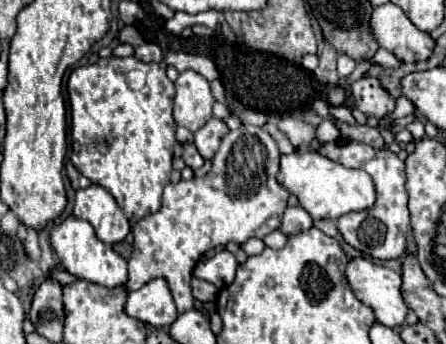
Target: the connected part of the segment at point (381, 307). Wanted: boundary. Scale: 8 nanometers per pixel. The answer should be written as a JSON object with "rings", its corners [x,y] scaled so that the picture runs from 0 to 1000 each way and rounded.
{"rings":[[[791,750],[778,767],[778,814],[783,814],[787,843],[796,849],[800,872],[809,872],[814,884],[836,895],[845,936],[854,936],[859,948],[872,948],[872,953],[895,953],[908,942],[917,884],[899,860],[899,797],[890,797],[886,785],[872,785],[863,773],[836,767],[823,750]]]}

